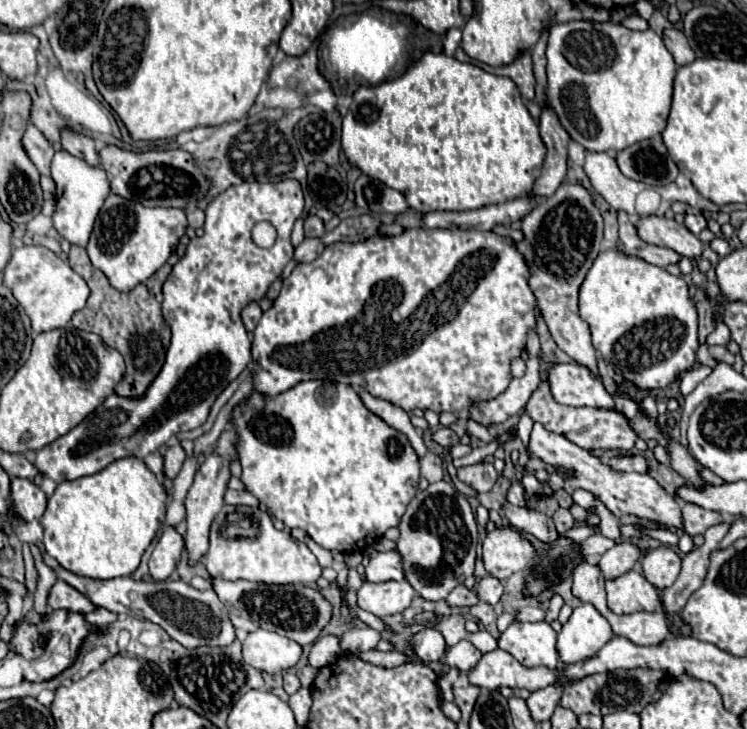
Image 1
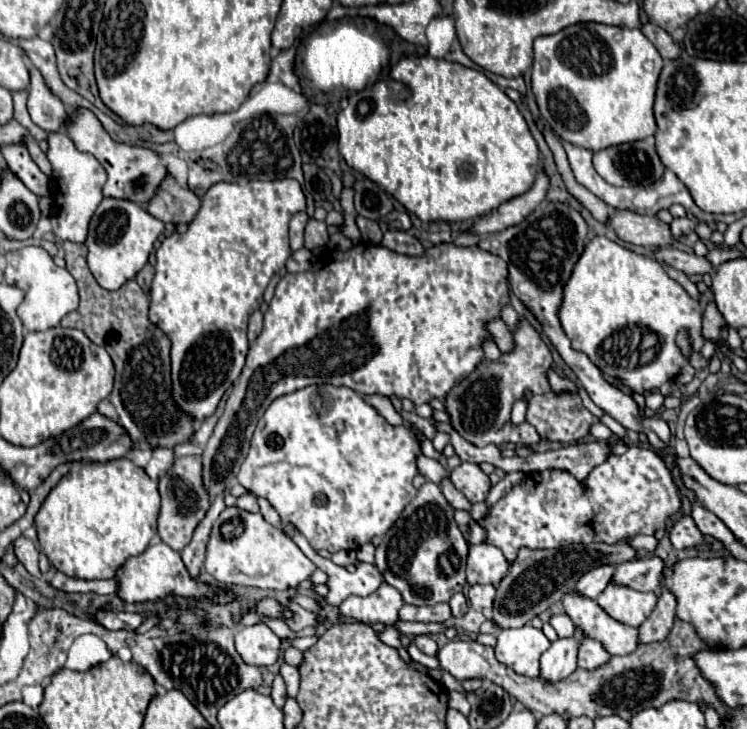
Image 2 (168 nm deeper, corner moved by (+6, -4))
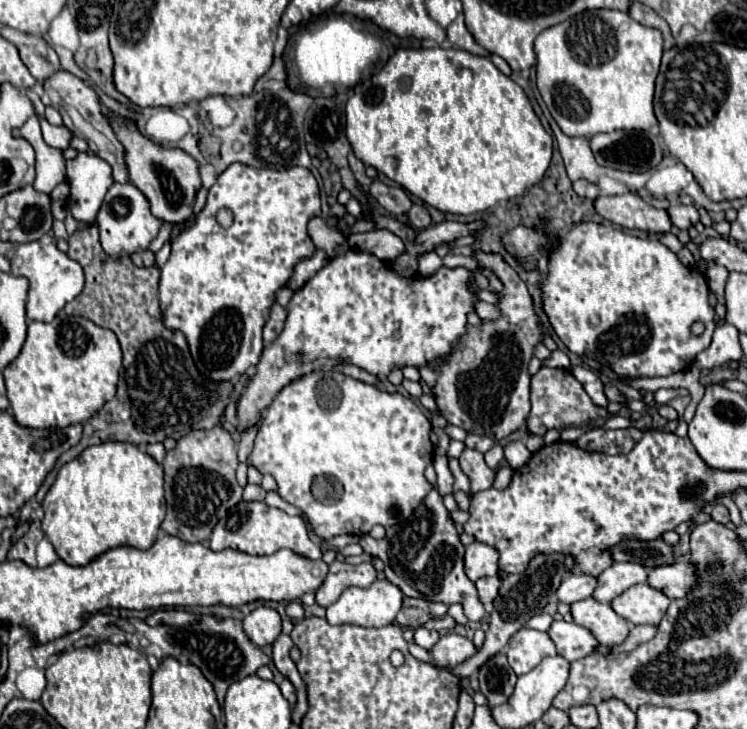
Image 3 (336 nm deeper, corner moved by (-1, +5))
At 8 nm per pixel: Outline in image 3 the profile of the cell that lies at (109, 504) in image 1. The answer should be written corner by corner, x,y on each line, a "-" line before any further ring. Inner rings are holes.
102,442
98,446
84,448
72,462
58,470
58,476
44,496
42,508
42,532
52,542
60,560
70,566
84,566
96,556
110,548
134,546
138,550
148,550
160,530
166,516
166,500
162,466
138,446
128,442

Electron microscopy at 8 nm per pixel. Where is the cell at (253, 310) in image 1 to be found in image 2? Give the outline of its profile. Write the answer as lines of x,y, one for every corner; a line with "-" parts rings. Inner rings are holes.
253,311
251,317
249,317
249,327
247,327
249,341
253,341
257,337
257,333
261,333
261,325
263,325
263,313
261,311

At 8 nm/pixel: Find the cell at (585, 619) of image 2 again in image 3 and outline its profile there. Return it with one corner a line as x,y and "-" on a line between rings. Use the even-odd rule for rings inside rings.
592,598
572,604
572,618
578,626
584,626
604,646
622,644
630,632
630,624
620,618
610,604
600,604

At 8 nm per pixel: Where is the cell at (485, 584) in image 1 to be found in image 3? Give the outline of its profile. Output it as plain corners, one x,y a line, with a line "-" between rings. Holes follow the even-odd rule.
488,576
488,578
480,578
476,582
476,588
478,588
478,596
480,600
486,604
486,602
492,602
496,596
498,596
498,588
500,588
500,576

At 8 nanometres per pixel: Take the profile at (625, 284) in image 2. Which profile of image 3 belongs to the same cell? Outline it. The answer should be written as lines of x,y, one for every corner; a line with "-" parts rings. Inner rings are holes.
578,222
572,226
570,232
558,236
558,242
554,246
554,250
548,254
548,268
546,268
546,278
544,282
540,284
540,290
542,290
542,308
544,308
544,314
550,322
550,326
554,328
554,332
558,334
558,338
562,340
562,344
578,354
578,356
586,356
586,358
592,358
604,366
610,366
616,374
620,376
670,376
670,374
676,374
680,370
688,370
690,364
694,362
694,356
702,350
706,350
710,346
710,338
712,338
712,332
716,328
714,324
714,308
710,306
708,302
708,294
710,294
710,288
706,284
706,276
702,272
698,272
696,268
690,268
690,266
684,266
678,256
666,248
662,242
658,240
648,240
648,238
638,238
638,236
632,236
632,234
626,234
614,226
604,226
604,224
594,224
594,222
-
696,322
702,322
704,324
704,332
702,336
694,336
692,334
692,324

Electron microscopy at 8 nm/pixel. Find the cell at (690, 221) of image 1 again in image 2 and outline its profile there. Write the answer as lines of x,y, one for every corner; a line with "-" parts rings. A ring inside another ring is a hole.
683,217
683,219
673,219
673,223
671,223
671,233
675,235
675,239
679,239
681,235
691,233
693,229
695,229
695,221
691,221
691,219
687,219
687,217

